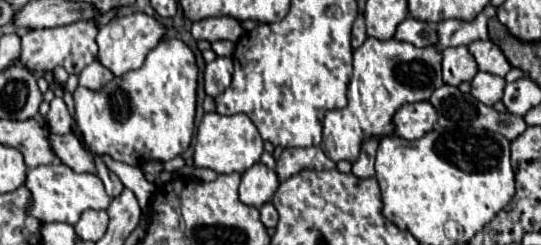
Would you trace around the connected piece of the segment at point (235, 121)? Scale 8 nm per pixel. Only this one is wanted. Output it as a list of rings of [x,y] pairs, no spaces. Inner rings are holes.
[[[206,113],[196,131],[193,166],[185,165],[180,170],[180,175],[186,177],[189,170],[198,167],[212,169],[216,173],[244,173],[246,169],[250,169],[254,163],[260,161],[260,155],[264,153],[262,145],[264,141],[256,125],[244,113],[230,115],[230,117],[220,113]]]

